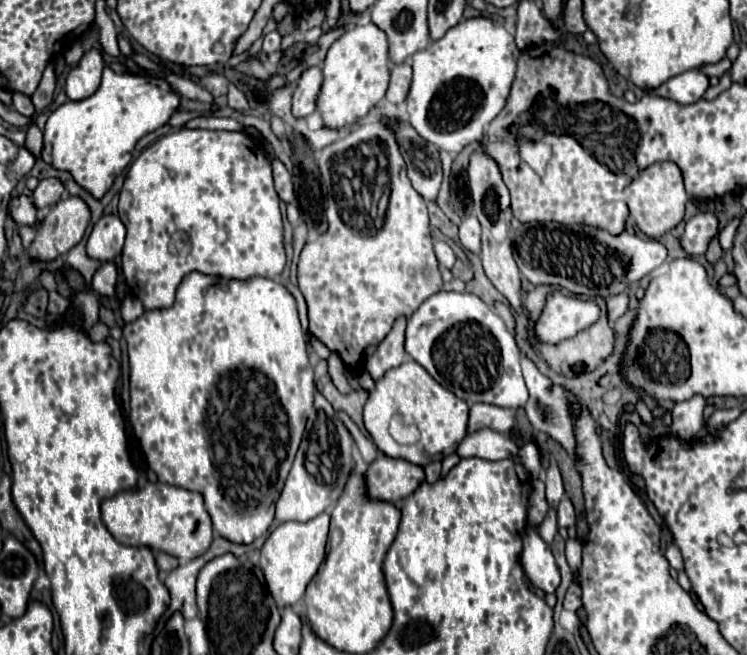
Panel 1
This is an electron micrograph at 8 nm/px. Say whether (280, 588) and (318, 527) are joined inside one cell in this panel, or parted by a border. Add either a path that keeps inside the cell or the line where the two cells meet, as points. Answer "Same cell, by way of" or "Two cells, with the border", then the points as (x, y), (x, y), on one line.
Same cell, by way of (275, 576), (308, 537)

